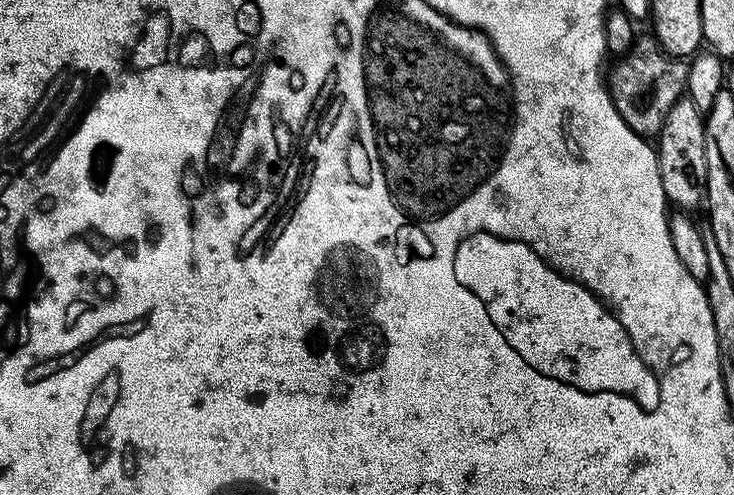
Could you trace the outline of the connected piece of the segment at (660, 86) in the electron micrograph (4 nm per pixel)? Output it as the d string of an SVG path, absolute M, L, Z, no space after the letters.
M640 46L633 47L632 51L619 57L616 65L606 76L608 92L612 95L614 106L618 114L622 114L622 122L634 130L634 134L645 138L659 137L662 122L678 97L685 95L686 84L683 79L676 80L672 73L673 57L663 50L647 52Z

